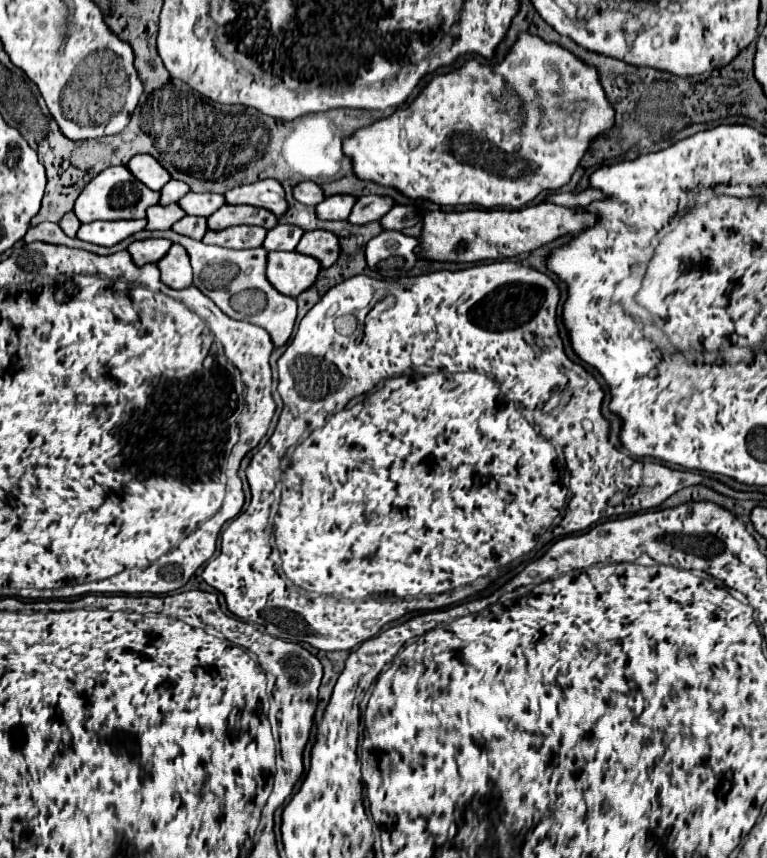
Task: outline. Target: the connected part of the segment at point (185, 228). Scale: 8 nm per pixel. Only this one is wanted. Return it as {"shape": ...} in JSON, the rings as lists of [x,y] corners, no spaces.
{"shape":[[[182,217],[178,223],[174,223],[172,227],[174,231],[178,231],[180,235],[192,237],[192,239],[202,239],[206,233],[206,219],[204,217]]]}

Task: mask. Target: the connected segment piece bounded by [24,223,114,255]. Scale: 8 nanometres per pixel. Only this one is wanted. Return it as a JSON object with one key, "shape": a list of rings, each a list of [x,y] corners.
{"shape":[[[40,223],[36,227],[30,227],[26,237],[24,237],[24,243],[32,243],[32,241],[42,241],[42,243],[54,243],[54,245],[64,245],[64,247],[74,247],[74,249],[86,249],[90,253],[96,253],[96,255],[112,255],[114,249],[110,247],[98,247],[98,245],[90,245],[90,243],[84,243],[80,239],[72,239],[72,237],[66,237],[62,233],[62,229],[58,227],[58,223]]]}

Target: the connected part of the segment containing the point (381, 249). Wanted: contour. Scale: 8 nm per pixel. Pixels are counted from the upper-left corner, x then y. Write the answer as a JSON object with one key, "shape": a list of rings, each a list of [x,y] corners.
{"shape":[[[382,231],[370,243],[366,243],[366,265],[370,269],[376,269],[376,265],[388,257],[402,257],[404,259],[404,271],[410,271],[418,257],[414,255],[414,247],[418,245],[418,239],[408,237],[400,231]]]}

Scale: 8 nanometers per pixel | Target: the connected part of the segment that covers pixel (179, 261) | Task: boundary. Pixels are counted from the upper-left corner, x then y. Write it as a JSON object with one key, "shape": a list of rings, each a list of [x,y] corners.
{"shape":[[[172,245],[156,267],[160,269],[162,283],[166,283],[170,289],[186,289],[192,285],[192,267],[184,247]]]}

